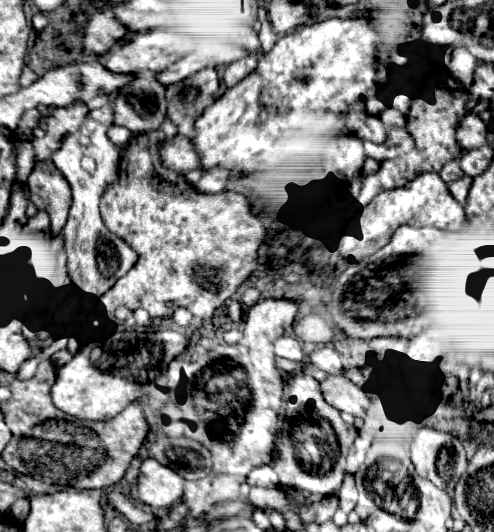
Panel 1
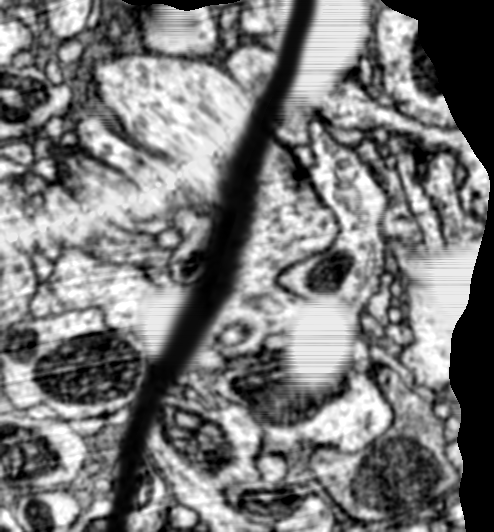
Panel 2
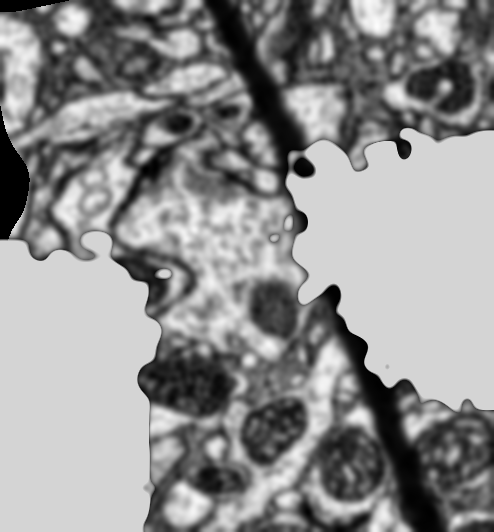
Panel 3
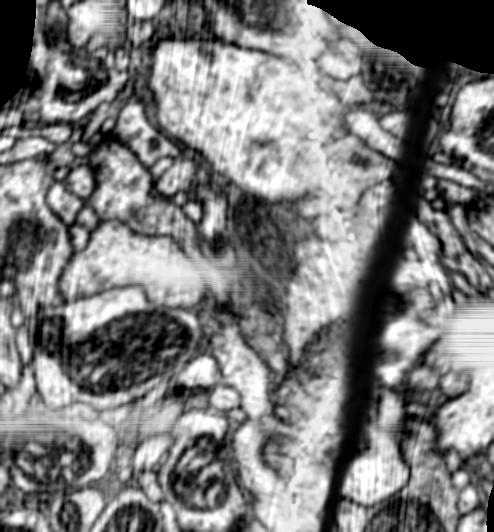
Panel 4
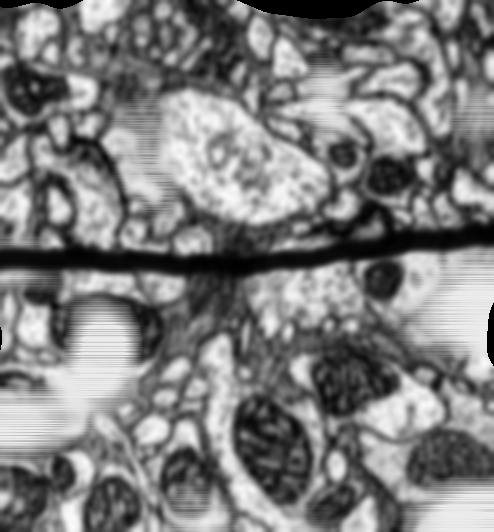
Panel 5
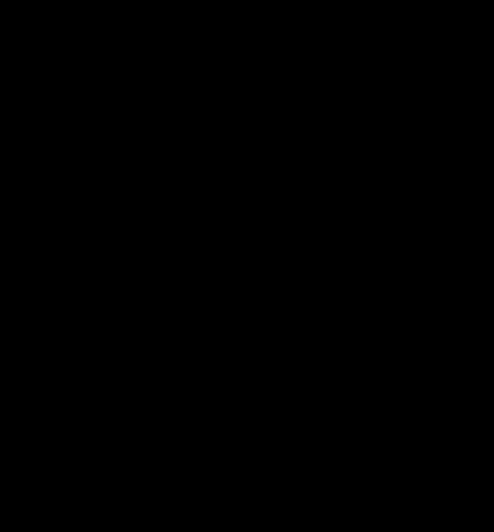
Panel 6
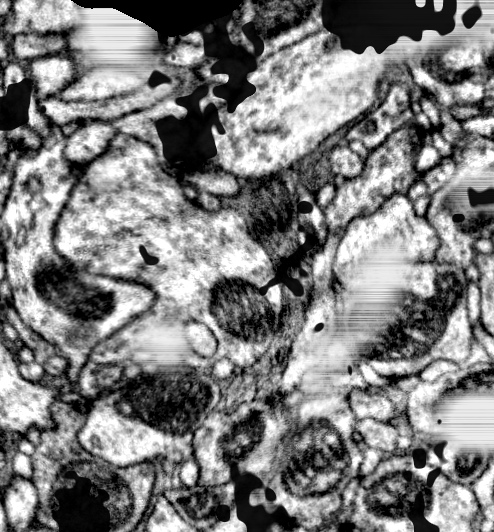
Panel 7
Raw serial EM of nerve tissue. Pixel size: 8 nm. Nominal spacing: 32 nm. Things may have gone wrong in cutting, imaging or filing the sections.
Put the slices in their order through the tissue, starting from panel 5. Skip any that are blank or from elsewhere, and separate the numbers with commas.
5, 1, 3, 2, 4, 7

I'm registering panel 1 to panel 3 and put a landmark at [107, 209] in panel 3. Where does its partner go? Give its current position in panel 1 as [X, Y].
[97, 176]

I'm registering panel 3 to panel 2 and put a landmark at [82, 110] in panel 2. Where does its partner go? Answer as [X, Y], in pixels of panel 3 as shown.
[378, 113]

